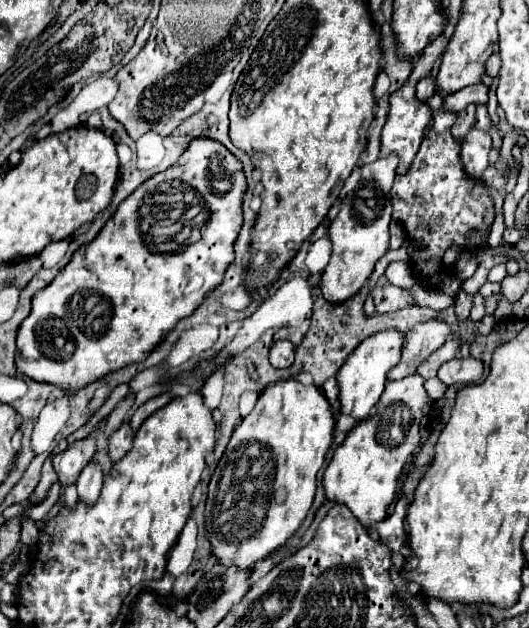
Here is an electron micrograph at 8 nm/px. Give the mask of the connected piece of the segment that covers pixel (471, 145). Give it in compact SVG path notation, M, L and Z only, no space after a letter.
M473 128L463 144L461 144L461 160L463 166L467 170L467 176L473 180L481 180L485 168L491 164L489 156L491 156L491 136L485 132L479 132L477 128Z

